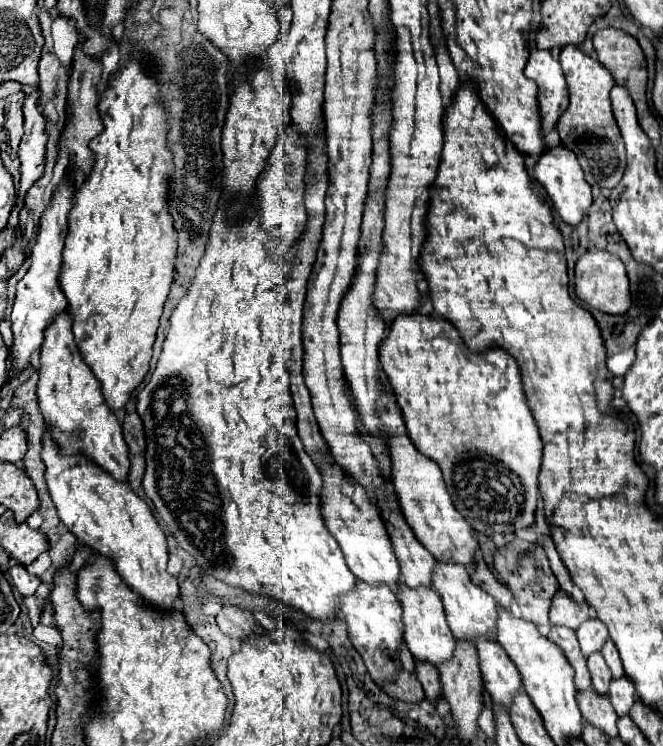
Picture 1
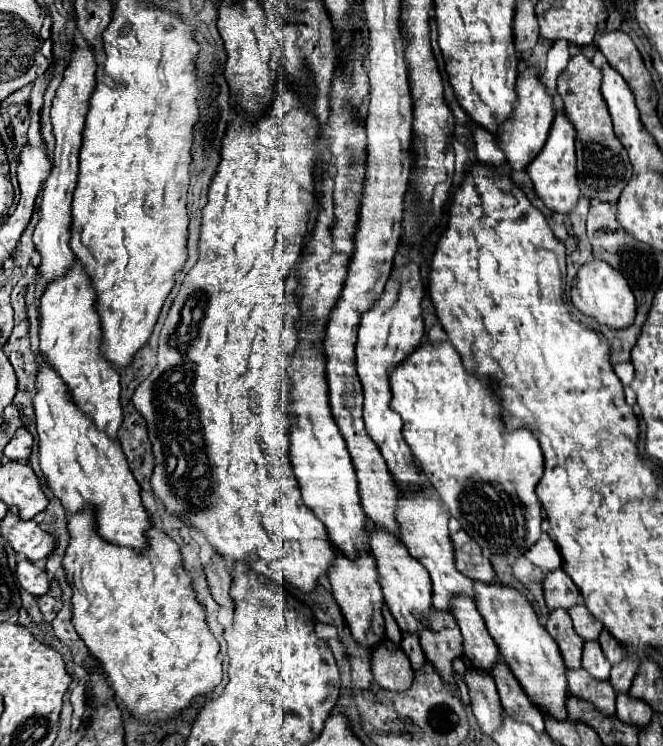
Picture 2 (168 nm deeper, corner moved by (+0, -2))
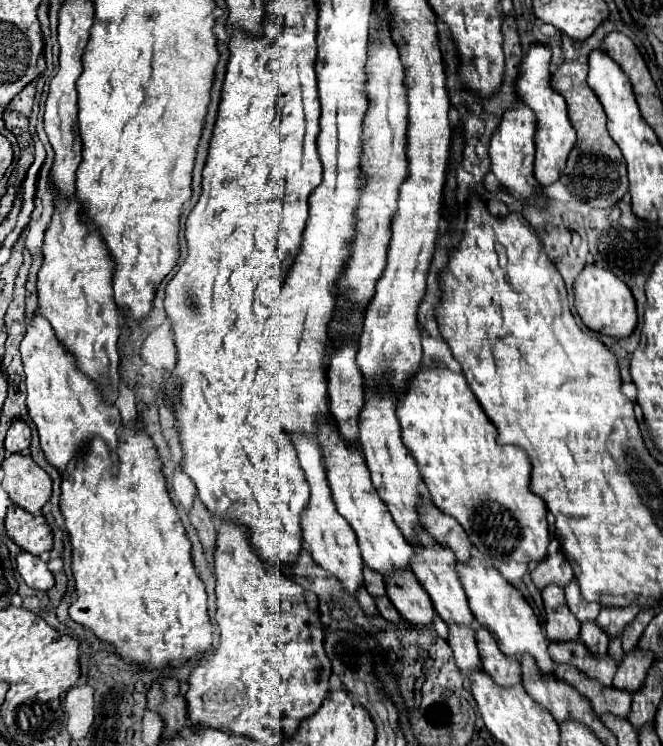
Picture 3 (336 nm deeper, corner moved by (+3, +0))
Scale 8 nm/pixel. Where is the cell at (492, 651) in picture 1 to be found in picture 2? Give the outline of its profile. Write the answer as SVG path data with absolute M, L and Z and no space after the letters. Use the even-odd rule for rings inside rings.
M456 595L452 599L452 615L464 637L464 655L480 671L492 673L492 667L500 661L498 645L492 641L476 605L472 599Z

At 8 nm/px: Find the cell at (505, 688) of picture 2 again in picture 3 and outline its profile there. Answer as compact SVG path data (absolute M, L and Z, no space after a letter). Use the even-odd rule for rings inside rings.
M477 627L477 647L481 655L481 663L485 671L499 685L515 685L521 681L521 667L517 659L509 659L509 655L501 653L493 635L485 631L485 627Z

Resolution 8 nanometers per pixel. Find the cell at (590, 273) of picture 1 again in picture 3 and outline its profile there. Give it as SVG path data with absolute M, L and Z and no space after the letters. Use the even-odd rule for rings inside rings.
M595 265L585 267L575 281L575 307L583 325L587 325L595 333L623 339L629 337L637 327L637 309L629 287L611 271Z

